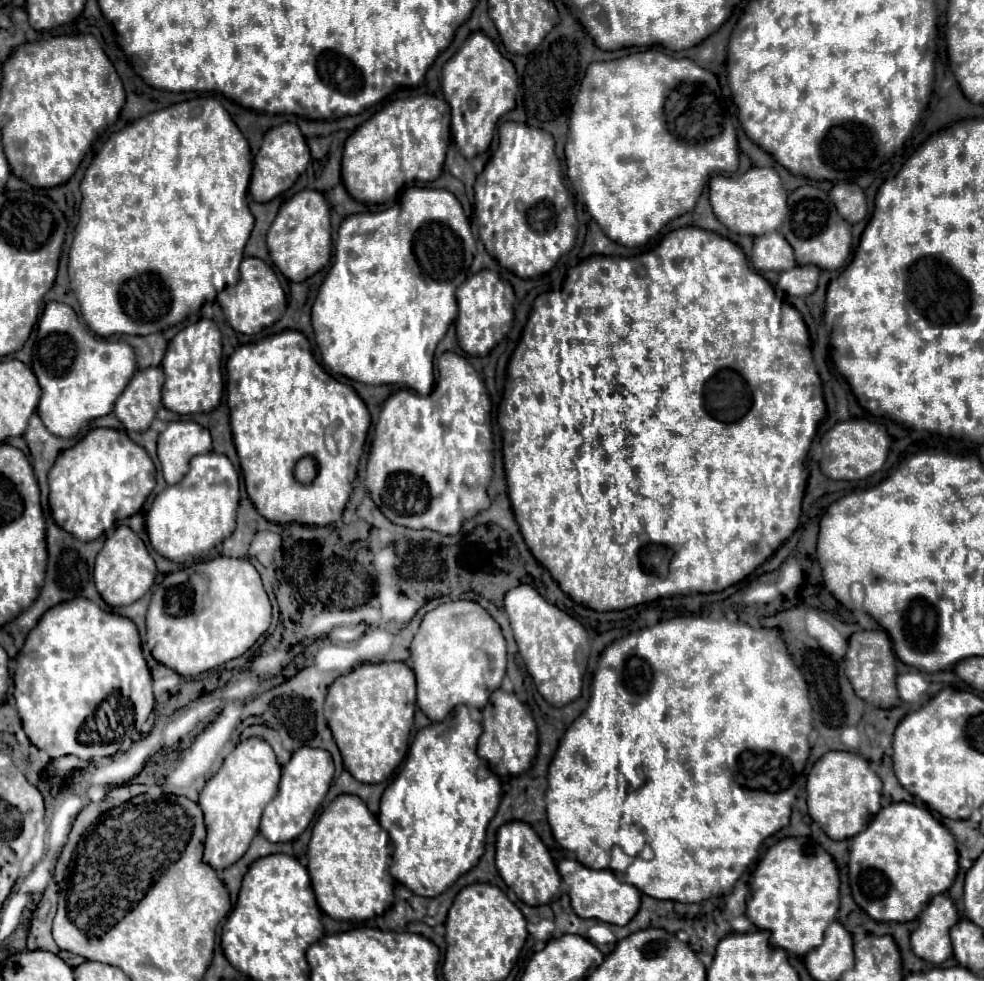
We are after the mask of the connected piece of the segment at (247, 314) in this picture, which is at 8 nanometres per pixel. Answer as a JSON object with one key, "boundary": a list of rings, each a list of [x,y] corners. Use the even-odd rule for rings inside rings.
{"boundary":[[[244,258],[240,264],[240,280],[234,286],[226,286],[218,294],[218,303],[228,324],[242,334],[258,334],[262,328],[272,326],[286,310],[286,294],[274,274],[274,270],[260,258]]]}

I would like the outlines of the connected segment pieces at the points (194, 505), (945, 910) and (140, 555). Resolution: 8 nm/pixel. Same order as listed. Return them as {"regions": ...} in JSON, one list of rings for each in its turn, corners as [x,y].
{"regions":[[[[198,454],[180,484],[164,488],[146,512],[146,532],[154,550],[174,562],[206,556],[236,528],[238,472],[224,454]]],[[[938,894],[918,918],[918,928],[910,936],[912,950],[918,958],[940,964],[952,954],[948,930],[958,922],[958,912],[948,894]]],[[[118,526],[114,534],[104,542],[104,548],[98,552],[96,566],[94,566],[94,582],[110,606],[128,606],[136,600],[140,600],[154,584],[156,576],[156,564],[142,540],[138,540],[138,534],[132,532],[128,526]]]]}

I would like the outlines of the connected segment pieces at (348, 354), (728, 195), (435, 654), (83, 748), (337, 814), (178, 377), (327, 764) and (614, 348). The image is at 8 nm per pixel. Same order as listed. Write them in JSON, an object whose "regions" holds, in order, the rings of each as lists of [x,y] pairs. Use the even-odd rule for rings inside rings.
{"regions":[[[[408,188],[404,192],[404,202],[396,206],[377,212],[364,212],[364,214],[352,214],[348,218],[344,218],[344,222],[338,228],[338,238],[336,238],[336,254],[334,254],[334,262],[332,268],[328,270],[318,296],[314,300],[312,306],[312,326],[314,326],[314,334],[316,334],[316,344],[320,348],[322,360],[324,364],[332,370],[338,372],[346,378],[352,378],[356,382],[364,382],[364,384],[402,384],[410,390],[416,390],[418,394],[430,394],[432,386],[434,386],[434,350],[438,346],[438,342],[444,338],[448,326],[451,326],[456,320],[458,314],[458,306],[456,302],[456,288],[466,280],[468,270],[472,266],[472,258],[476,252],[476,240],[472,236],[468,218],[462,210],[462,204],[458,202],[458,198],[448,192],[448,190],[440,190],[440,188]]],[[[752,166],[748,172],[726,178],[726,176],[712,176],[710,184],[710,204],[716,214],[716,218],[732,232],[748,234],[748,236],[760,236],[778,230],[780,222],[784,220],[784,210],[788,192],[782,186],[782,180],[774,168],[758,168]]],[[[458,600],[458,602],[446,602],[438,608],[430,610],[412,640],[412,656],[410,656],[410,668],[414,670],[416,686],[418,686],[418,706],[420,710],[432,720],[442,722],[450,710],[458,704],[484,708],[490,694],[500,688],[500,682],[506,674],[506,640],[502,636],[502,630],[498,622],[474,600]]],[[[74,598],[72,602],[62,602],[60,606],[54,606],[52,610],[48,610],[48,612],[40,618],[40,622],[36,624],[36,628],[28,634],[24,648],[22,648],[20,656],[16,658],[14,698],[16,698],[18,714],[20,714],[20,718],[22,718],[24,732],[26,732],[26,736],[30,738],[30,742],[32,742],[36,748],[44,750],[44,752],[46,752],[48,756],[52,756],[52,758],[60,758],[60,756],[66,756],[66,754],[74,754],[74,756],[78,756],[78,758],[82,758],[82,760],[94,760],[94,758],[102,756],[98,750],[104,750],[104,748],[96,748],[94,744],[84,744],[84,742],[80,742],[80,738],[78,738],[78,736],[80,736],[80,728],[82,728],[82,724],[86,722],[88,716],[94,716],[98,704],[100,704],[110,692],[122,690],[122,688],[134,688],[134,700],[132,700],[132,702],[134,702],[134,712],[136,712],[136,720],[138,720],[138,730],[140,730],[140,726],[148,720],[148,716],[150,716],[150,712],[152,712],[152,708],[154,708],[154,698],[152,698],[152,678],[150,678],[150,670],[148,670],[148,666],[146,666],[146,660],[144,660],[144,656],[142,656],[138,630],[136,630],[134,622],[132,622],[130,618],[104,612],[104,610],[100,610],[100,608],[98,608],[92,600],[88,600],[88,598]]],[[[340,794],[322,810],[312,828],[312,838],[308,844],[308,874],[322,912],[336,920],[368,920],[384,914],[388,904],[394,900],[394,880],[388,874],[388,842],[388,832],[370,814],[362,798],[354,794]]],[[[198,320],[196,324],[178,332],[168,344],[162,360],[166,382],[162,386],[162,404],[176,414],[210,412],[222,398],[222,334],[212,320]]],[[[302,746],[300,750],[296,750],[290,762],[282,768],[282,780],[276,798],[264,808],[260,834],[266,836],[270,842],[288,842],[300,836],[308,828],[318,806],[322,804],[330,788],[332,776],[334,776],[334,762],[330,752],[322,748],[310,748],[310,746]]],[[[686,226],[672,230],[664,236],[664,240],[650,252],[622,258],[622,256],[590,256],[578,266],[570,268],[562,287],[544,294],[540,294],[534,304],[530,318],[524,326],[522,340],[516,346],[510,364],[508,364],[508,380],[506,390],[499,406],[498,424],[502,428],[502,452],[504,452],[504,470],[506,470],[506,484],[508,484],[508,496],[512,502],[512,510],[516,516],[516,522],[520,526],[520,532],[524,536],[526,532],[526,546],[530,550],[544,550],[544,566],[552,574],[552,578],[560,584],[562,592],[566,592],[574,602],[584,604],[588,608],[598,612],[620,611],[628,606],[638,606],[644,602],[652,602],[658,598],[668,598],[676,594],[710,594],[710,592],[722,592],[724,588],[740,582],[750,572],[754,572],[766,558],[770,558],[778,546],[784,544],[784,540],[796,530],[800,520],[800,508],[802,508],[802,496],[806,490],[808,470],[806,470],[806,454],[812,444],[812,438],[825,419],[826,405],[822,393],[822,382],[816,372],[816,364],[812,360],[810,352],[810,338],[802,314],[785,300],[779,300],[772,284],[762,278],[758,272],[752,272],[748,266],[748,260],[742,252],[742,248],[728,238],[722,238],[716,232],[708,232],[696,226]]]]}

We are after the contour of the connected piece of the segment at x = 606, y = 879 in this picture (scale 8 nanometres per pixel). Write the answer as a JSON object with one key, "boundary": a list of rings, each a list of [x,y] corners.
{"boundary":[[[564,858],[558,862],[558,872],[568,886],[572,908],[580,918],[596,918],[606,924],[624,926],[640,908],[640,892],[632,884],[620,882],[612,870],[592,870],[572,858]]]}

